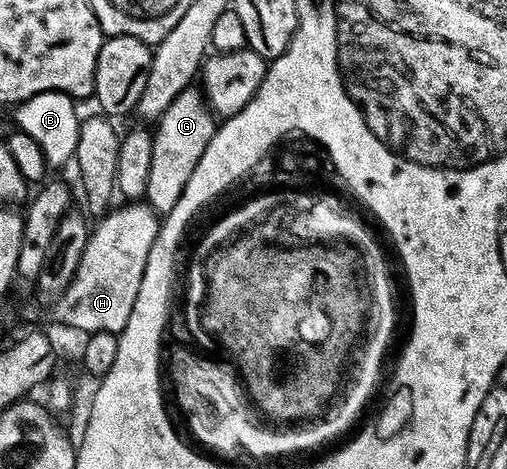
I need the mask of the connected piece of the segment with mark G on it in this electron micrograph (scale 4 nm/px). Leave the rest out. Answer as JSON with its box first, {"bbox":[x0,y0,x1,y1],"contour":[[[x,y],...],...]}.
{"bbox":[144,88,218,215],"contour":[[[200,88],[184,89],[175,95],[175,99],[171,99],[171,107],[163,111],[152,130],[151,175],[145,188],[144,200],[154,213],[164,215],[175,207],[175,203],[179,203],[179,195],[187,179],[191,179],[191,171],[195,171],[203,151],[207,151],[207,143],[211,143],[218,124],[218,118]]]}

